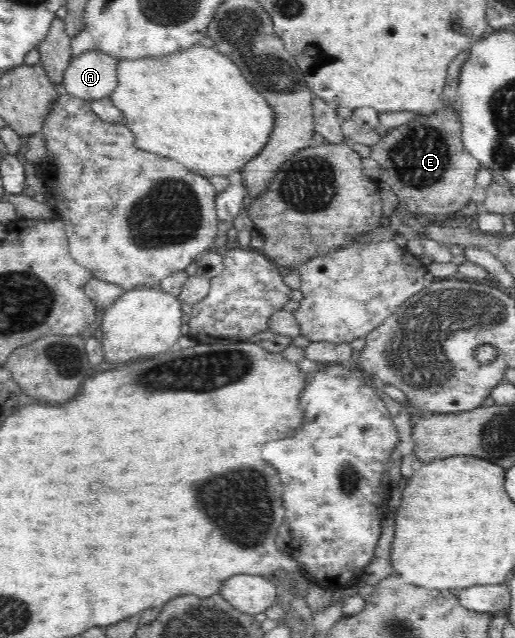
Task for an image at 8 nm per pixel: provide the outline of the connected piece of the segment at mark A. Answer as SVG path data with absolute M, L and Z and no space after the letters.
M87 50L66 65L65 92L89 101L107 98L117 86L117 62L103 52Z

